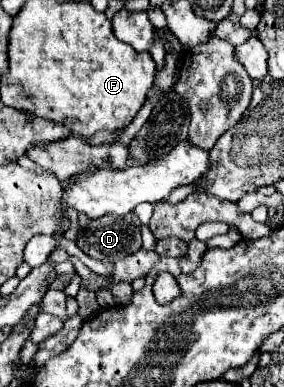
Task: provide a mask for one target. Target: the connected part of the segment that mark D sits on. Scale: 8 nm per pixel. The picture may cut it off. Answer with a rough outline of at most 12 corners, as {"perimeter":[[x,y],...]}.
{"perimeter":[[133,214],[99,218],[79,232],[77,246],[101,262],[141,250]]}

